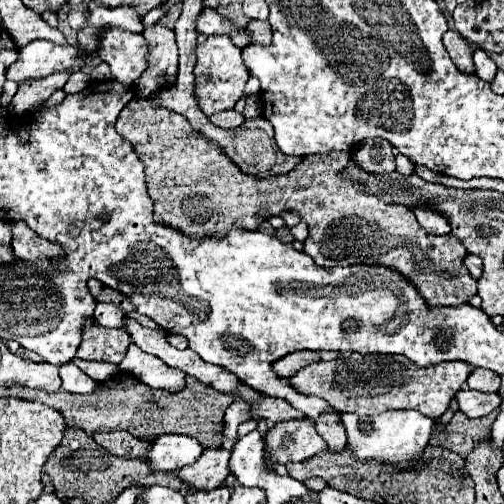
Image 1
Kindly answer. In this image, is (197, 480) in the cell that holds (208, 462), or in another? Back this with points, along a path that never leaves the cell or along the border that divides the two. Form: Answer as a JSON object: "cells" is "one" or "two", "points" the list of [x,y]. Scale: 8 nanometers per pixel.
{"cells":"one","points":[[202,470]]}

